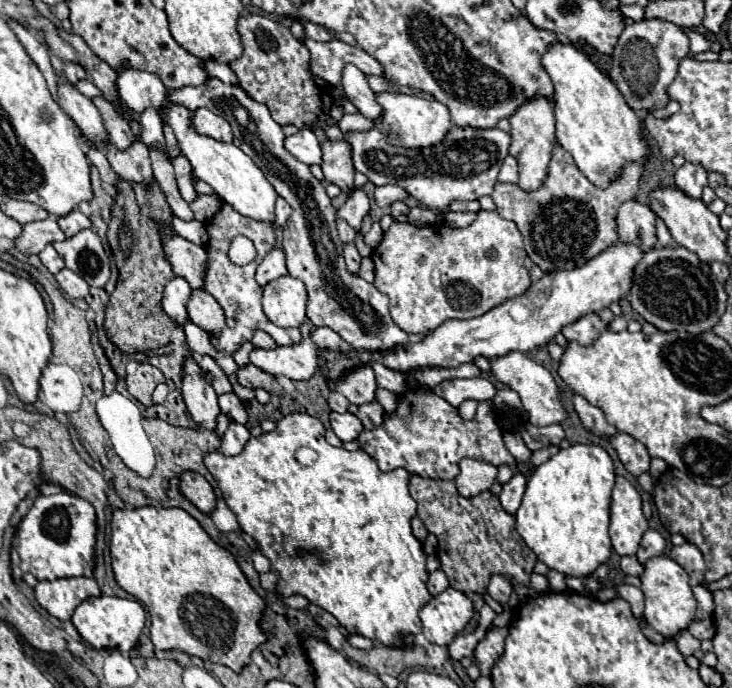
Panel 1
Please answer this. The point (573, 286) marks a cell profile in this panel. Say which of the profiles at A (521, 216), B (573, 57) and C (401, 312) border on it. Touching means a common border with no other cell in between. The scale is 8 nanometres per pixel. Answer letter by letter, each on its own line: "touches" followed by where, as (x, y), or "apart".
A: touches (584, 262)
B: apart
C: touches (481, 313)

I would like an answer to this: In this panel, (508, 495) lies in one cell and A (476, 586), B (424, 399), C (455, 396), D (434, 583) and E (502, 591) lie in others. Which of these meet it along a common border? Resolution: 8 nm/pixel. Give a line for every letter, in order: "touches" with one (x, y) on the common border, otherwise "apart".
A: touches (504, 507)
B: touches (522, 473)
C: apart
D: apart
E: apart

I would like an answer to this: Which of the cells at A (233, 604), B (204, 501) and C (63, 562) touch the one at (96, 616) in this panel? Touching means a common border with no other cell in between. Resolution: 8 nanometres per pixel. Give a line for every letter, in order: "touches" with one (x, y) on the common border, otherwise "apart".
A: touches (143, 608)
B: apart
C: apart

